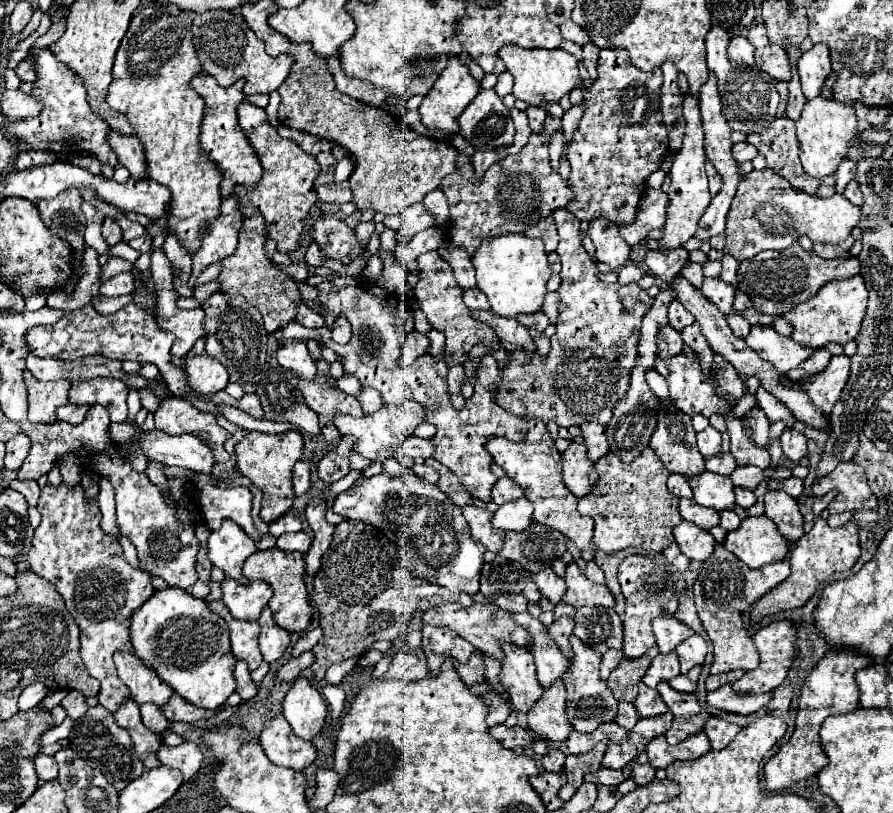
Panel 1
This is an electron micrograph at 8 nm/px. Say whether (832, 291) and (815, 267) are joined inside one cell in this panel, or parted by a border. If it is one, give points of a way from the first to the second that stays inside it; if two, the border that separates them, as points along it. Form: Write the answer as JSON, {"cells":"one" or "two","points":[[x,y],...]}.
{"cells":"two","points":[[782,315],[792,310],[797,304],[812,298],[817,294],[819,288],[827,282],[832,282],[834,279],[850,278],[860,273]]}

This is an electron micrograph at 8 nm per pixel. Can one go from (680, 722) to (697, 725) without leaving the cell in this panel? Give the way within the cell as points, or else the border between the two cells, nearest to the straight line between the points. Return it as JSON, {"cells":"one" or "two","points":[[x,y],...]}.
{"cells":"one","points":[[688,726]]}

